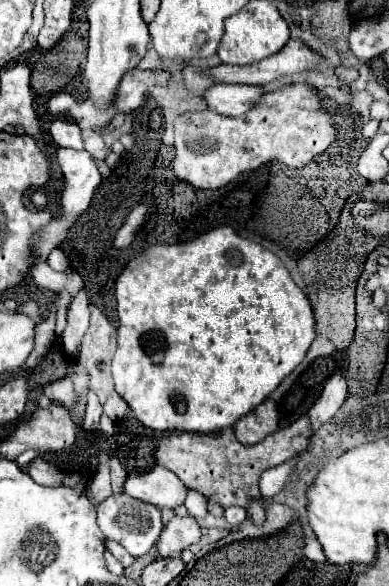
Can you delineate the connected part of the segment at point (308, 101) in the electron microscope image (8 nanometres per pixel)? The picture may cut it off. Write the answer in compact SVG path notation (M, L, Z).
M289 84L275 92L267 92L261 100L243 116L231 118L217 114L215 110L185 112L175 118L175 162L173 170L179 180L187 180L195 188L215 190L231 182L245 170L253 170L269 160L281 160L291 168L303 168L313 156L321 154L335 140L335 128L331 116L323 110L315 86Z

